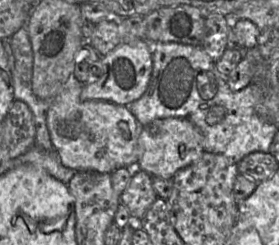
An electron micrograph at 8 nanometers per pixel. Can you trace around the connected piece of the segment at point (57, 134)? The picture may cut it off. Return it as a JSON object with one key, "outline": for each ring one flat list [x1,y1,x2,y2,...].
{"outline":[[72,76,49,102,47,127,61,163,76,172,113,173,119,168,137,167,138,139,144,126,128,106,80,98,83,84]]}

